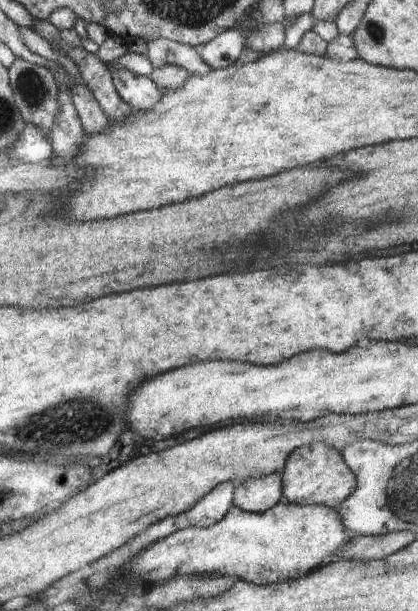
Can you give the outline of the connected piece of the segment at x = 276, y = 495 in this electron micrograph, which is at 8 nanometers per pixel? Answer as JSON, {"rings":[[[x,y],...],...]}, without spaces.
{"rings":[[[270,473],[264,477],[252,477],[239,483],[234,490],[234,506],[250,513],[266,513],[280,503],[282,478],[279,473]]]}

